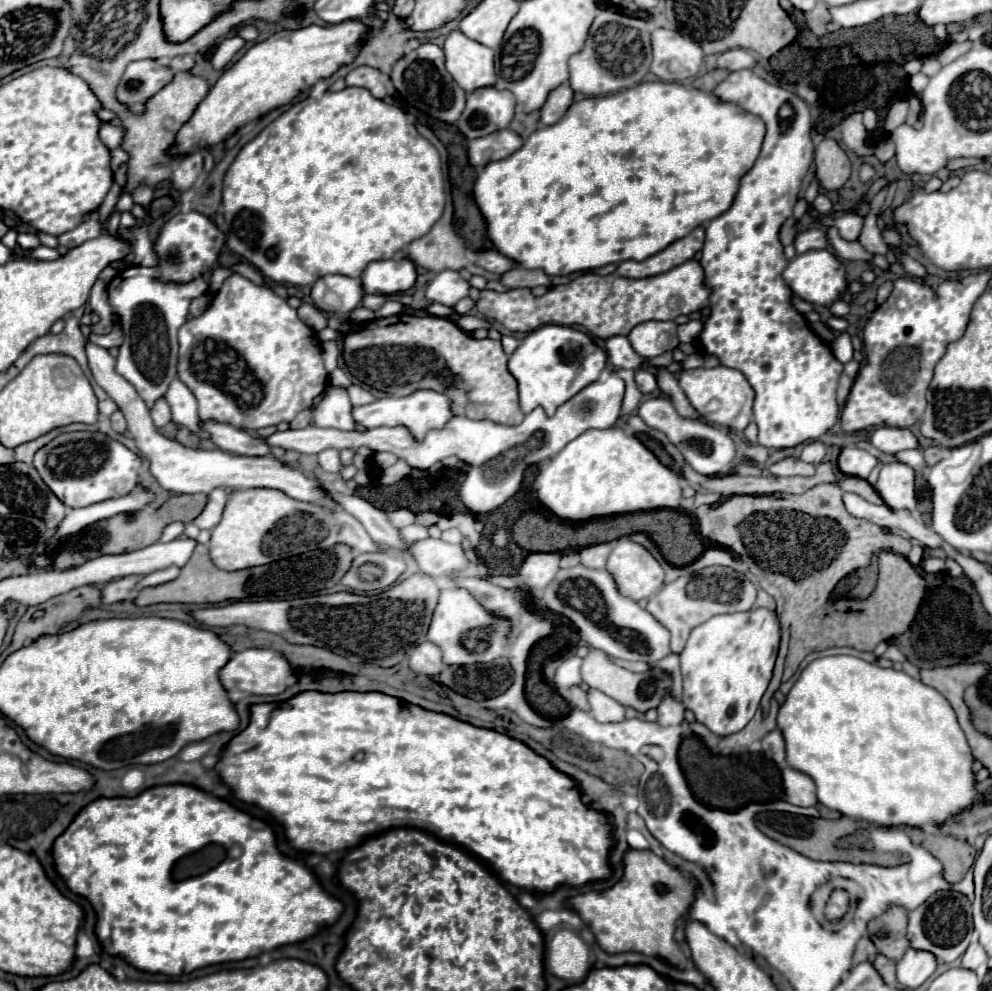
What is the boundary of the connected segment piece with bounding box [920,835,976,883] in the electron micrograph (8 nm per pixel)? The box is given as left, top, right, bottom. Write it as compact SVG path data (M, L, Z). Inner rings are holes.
M924 835L920 843L942 863L944 879L948 883L958 883L976 859L976 849L954 837L936 837L934 841L932 835Z

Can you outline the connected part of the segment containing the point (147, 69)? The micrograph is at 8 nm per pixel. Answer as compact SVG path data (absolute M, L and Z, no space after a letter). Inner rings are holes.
M152 59L132 61L120 79L116 91L118 101L126 103L134 113L142 113L146 99L158 93L172 77L174 77L172 69Z

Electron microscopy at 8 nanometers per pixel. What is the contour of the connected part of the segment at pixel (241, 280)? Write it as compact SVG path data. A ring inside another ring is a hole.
M232 273L220 287L220 291L216 293L216 297L212 299L210 307L198 315L198 317L192 317L190 321L186 321L180 331L178 331L178 343L180 343L180 351L178 351L178 379L194 393L196 401L198 401L198 411L200 411L200 419L206 421L206 419L214 419L216 423L230 423L238 429L250 429L250 431L258 431L258 429L264 429L264 427L276 427L280 423L290 423L300 411L304 409L312 409L314 405L314 399L318 395L324 393L326 385L328 385L328 373L324 369L324 361L322 361L322 355L320 355L320 339L318 339L318 333L314 333L296 313L296 309L292 309L282 297L278 297L272 289L268 289L266 285L256 285L254 281L238 275L238 273Z

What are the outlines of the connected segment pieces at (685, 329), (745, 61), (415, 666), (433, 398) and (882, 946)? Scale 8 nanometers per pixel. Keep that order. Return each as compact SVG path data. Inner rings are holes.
M690 321L686 325L678 325L678 339L680 343L692 343L702 333L702 321Z
M730 49L718 55L718 67L728 69L728 71L740 71L740 69L752 69L754 67L754 57L744 51L744 49Z
M424 641L420 643L412 657L410 657L410 669L418 675L438 675L442 671L442 651L438 645L430 643L430 641Z
M422 389L422 391L416 391L408 397L384 397L384 399L378 399L374 403L368 403L362 407L352 407L352 417L354 417L354 423L358 423L366 429L380 427L380 425L390 425L390 427L404 425L412 431L412 435L416 439L424 439L424 435L430 429L444 427L446 421L452 417L452 413L448 409L448 397L446 395Z
M890 907L880 917L868 923L868 937L874 941L878 953L898 961L910 947L906 939L908 911L902 907Z

